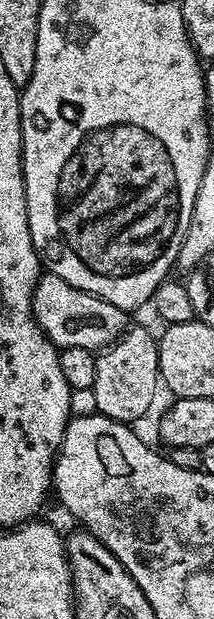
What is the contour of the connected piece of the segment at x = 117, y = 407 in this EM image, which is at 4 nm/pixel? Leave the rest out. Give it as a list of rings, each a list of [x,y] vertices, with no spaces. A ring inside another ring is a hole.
[[[129,328],[115,345],[108,346],[97,356],[96,366],[98,367],[98,375],[94,375],[94,387],[90,391],[90,397],[96,400],[95,412],[125,423],[136,423],[139,417],[147,415],[148,408],[151,407],[152,400],[156,397],[156,385],[158,389],[161,384],[160,351],[155,336],[151,337],[144,329]]]

